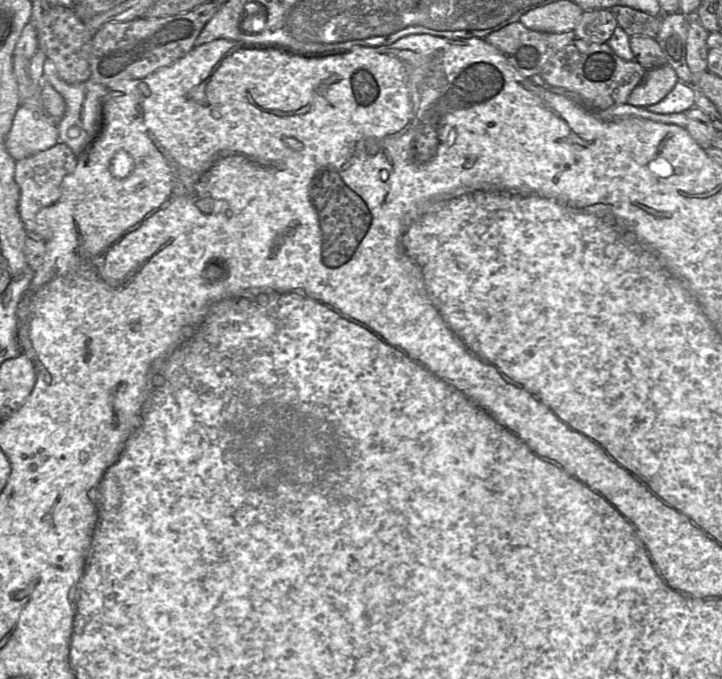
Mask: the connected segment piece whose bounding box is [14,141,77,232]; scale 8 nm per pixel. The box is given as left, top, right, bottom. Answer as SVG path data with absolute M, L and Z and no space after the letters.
M61 141L47 150L15 162L14 178L20 190L18 212L27 232L34 232L39 210L58 201L62 193L62 181L74 171L76 165L77 156Z

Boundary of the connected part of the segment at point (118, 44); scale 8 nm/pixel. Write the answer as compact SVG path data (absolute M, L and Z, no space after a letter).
M208 1L175 15L141 16L130 21L104 24L91 40L90 79L109 87L120 80L144 78L160 68L173 64L194 47L195 40L220 5L222 4Z

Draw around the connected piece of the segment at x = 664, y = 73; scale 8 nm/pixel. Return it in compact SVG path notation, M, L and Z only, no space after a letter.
M668 64L646 71L643 80L632 90L627 103L647 107L661 101L678 82L675 70Z

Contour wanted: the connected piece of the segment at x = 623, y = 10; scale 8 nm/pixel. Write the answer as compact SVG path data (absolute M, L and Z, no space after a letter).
M616 5L609 9L626 34L654 38L661 27L661 16L654 17L628 6Z

